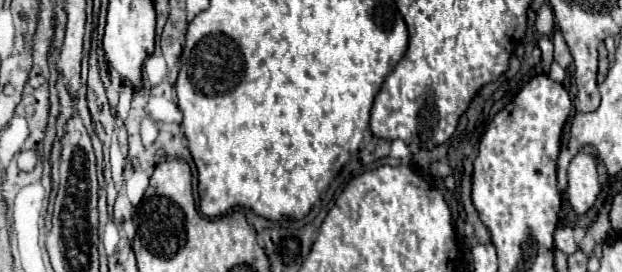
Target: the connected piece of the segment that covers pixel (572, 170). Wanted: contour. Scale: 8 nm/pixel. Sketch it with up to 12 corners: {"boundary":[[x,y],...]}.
{"boundary":[[578,151],[568,165],[568,201],[586,213],[600,193],[596,161]]}

